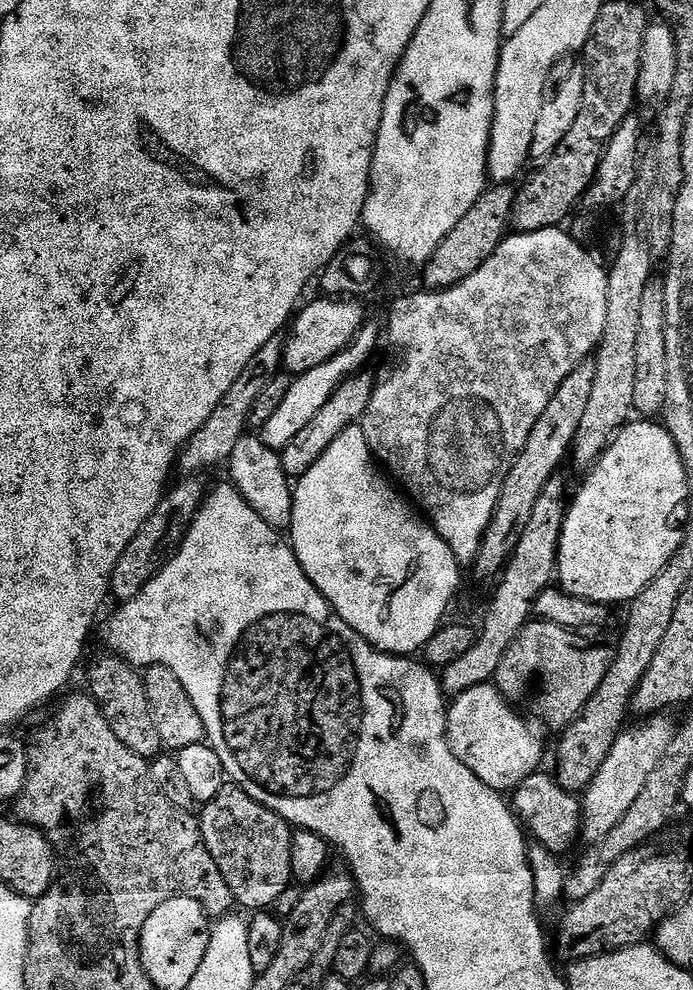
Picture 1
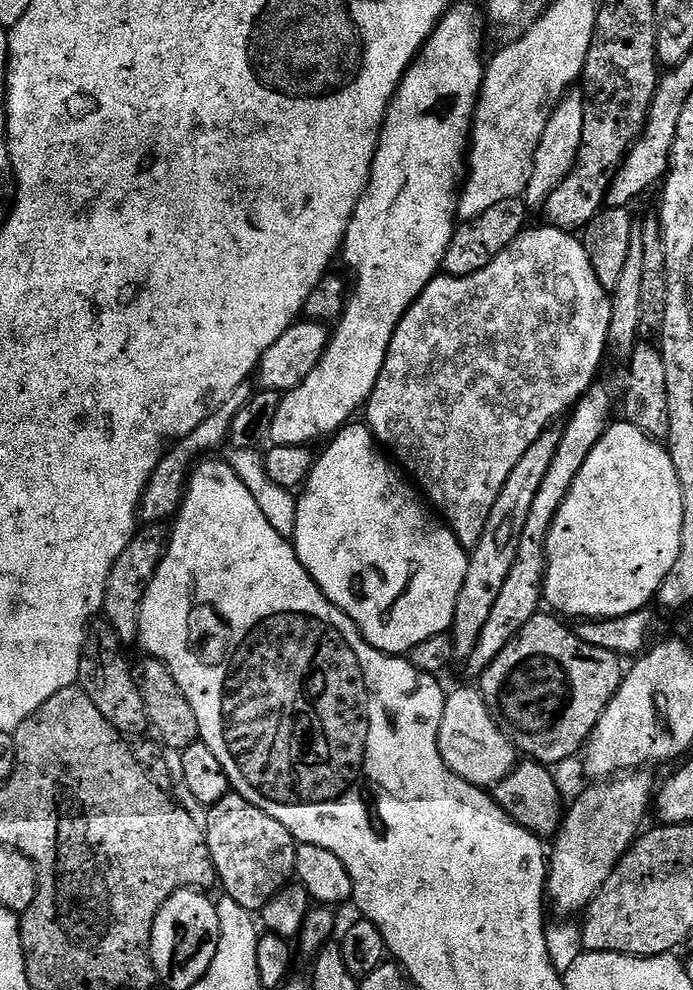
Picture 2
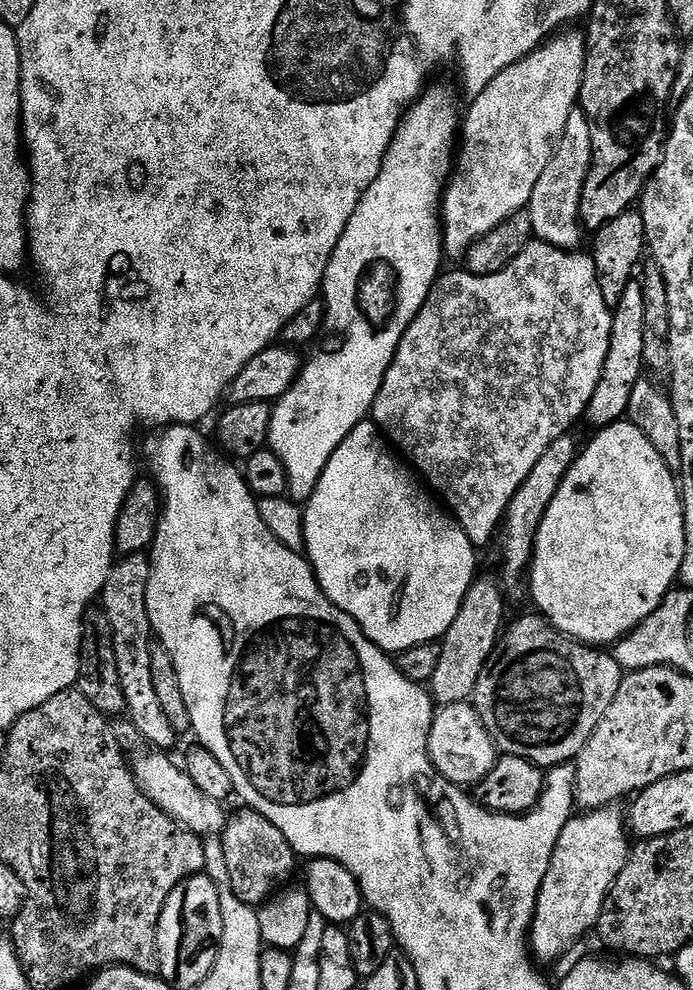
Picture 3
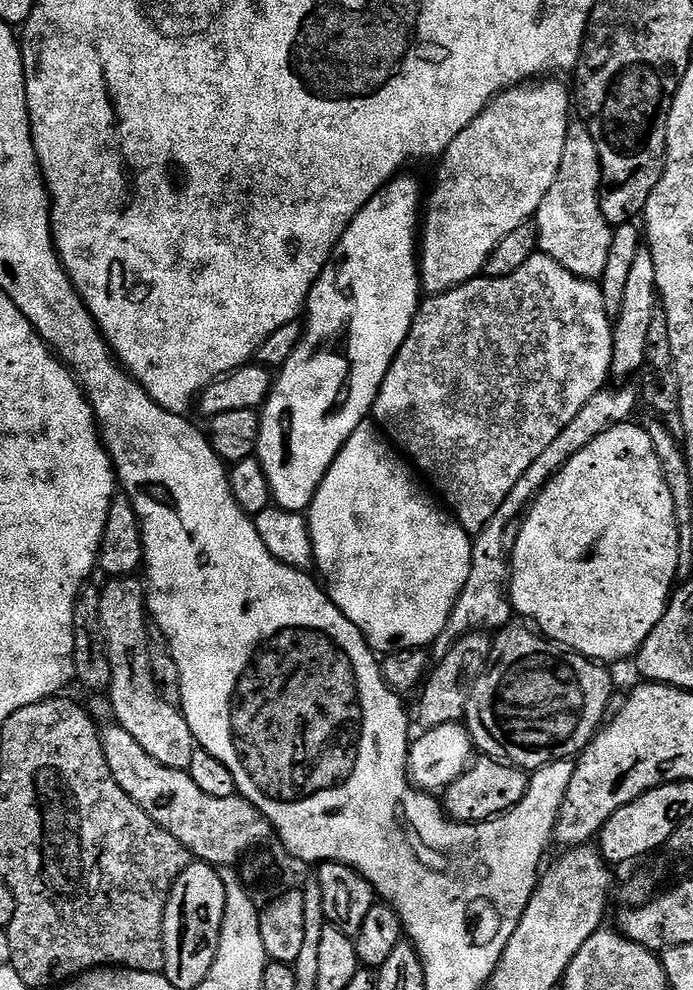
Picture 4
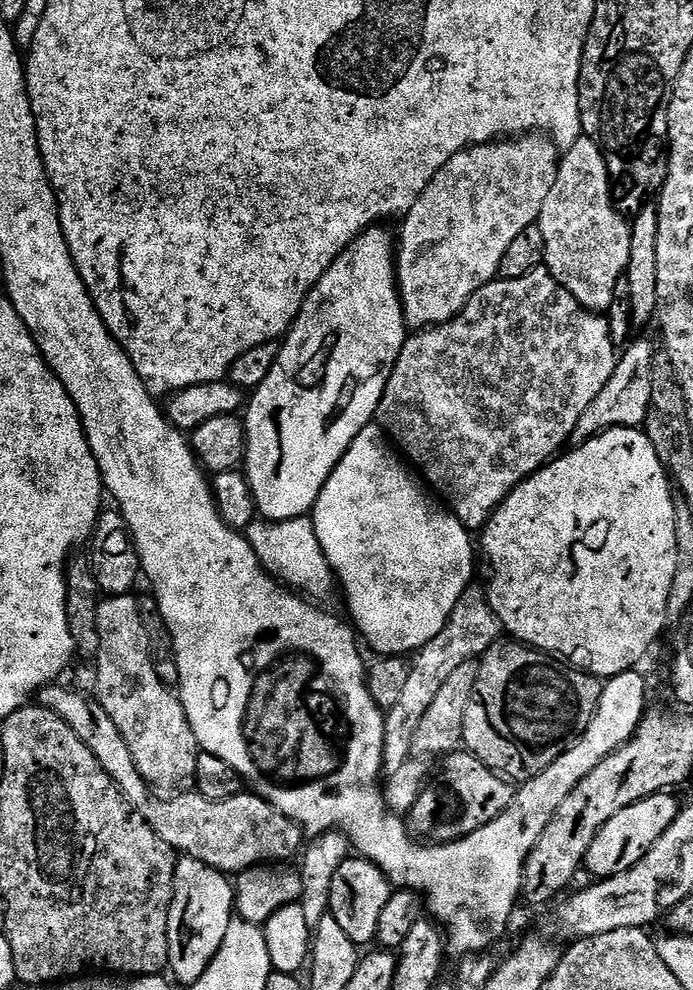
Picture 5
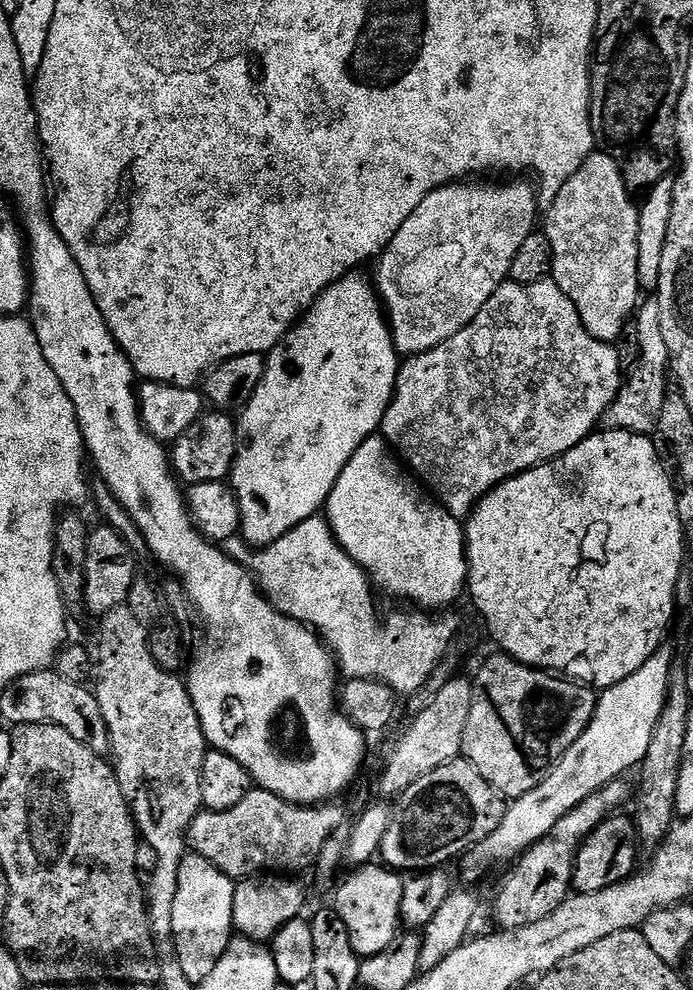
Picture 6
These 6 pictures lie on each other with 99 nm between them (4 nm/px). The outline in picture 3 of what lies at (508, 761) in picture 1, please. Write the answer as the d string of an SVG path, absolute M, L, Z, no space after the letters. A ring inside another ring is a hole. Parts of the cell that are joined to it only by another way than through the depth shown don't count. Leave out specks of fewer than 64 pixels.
M471 703L445 704L432 717L428 756L433 766L450 782L461 786L475 786L490 774L496 765L498 749L480 722Z

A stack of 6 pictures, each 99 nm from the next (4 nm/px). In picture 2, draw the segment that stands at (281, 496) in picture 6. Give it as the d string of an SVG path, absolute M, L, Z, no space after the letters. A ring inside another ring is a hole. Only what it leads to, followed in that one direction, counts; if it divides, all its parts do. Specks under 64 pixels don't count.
M453 3L412 65L405 70L400 85L392 95L384 125L380 127L380 141L368 189L350 218L342 245L342 260L344 256L356 275L356 289L351 289L348 304L340 319L335 321L328 349L324 351L318 366L310 370L300 387L283 393L278 414L274 414L270 437L272 444L311 445L311 440L320 440L324 435L327 437L339 432L355 417L352 415L359 408L361 411L367 405L368 395L382 374L398 322L402 322L408 307L441 271L444 255L458 227L458 193L466 176L472 118L476 114L480 88L484 84L486 60L480 57L480 47L484 44L480 16L482 20L481 9L479 12L472 4Z

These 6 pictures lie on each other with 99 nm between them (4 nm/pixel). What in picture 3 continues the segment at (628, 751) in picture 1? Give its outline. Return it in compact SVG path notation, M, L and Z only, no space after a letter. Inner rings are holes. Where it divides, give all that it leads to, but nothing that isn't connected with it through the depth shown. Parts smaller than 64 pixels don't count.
M609 806L581 811L558 834L558 846L554 846L550 870L542 878L532 919L530 952L537 961L555 962L567 948L581 943L584 935L595 929L602 906L618 874L622 874L630 851L626 816L618 809Z

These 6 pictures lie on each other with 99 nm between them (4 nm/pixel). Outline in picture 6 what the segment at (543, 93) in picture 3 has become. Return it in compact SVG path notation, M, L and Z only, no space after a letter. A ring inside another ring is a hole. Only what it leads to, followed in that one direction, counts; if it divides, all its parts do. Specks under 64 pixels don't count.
M457 182L448 184L446 187L439 188L433 192L428 192L426 198L422 198L422 202L418 202L414 214L410 214L410 218L406 218L406 222L402 222L402 230L398 230L398 234L394 234L394 238L388 243L388 247L378 257L378 263L375 265L377 268L374 287L388 317L388 327L392 329L392 341L401 357L407 358L422 354L426 350L446 342L446 338L454 338L454 334L458 334L458 330L470 326L470 322L474 322L474 318L478 318L478 310L482 310L482 306L486 306L486 302L490 302L494 290L498 290L498 286L508 280L510 266L514 262L514 254L518 254L518 250L522 247L522 242L526 242L526 238L537 227L538 192L533 185L532 189L528 184L480 183L484 182Z

